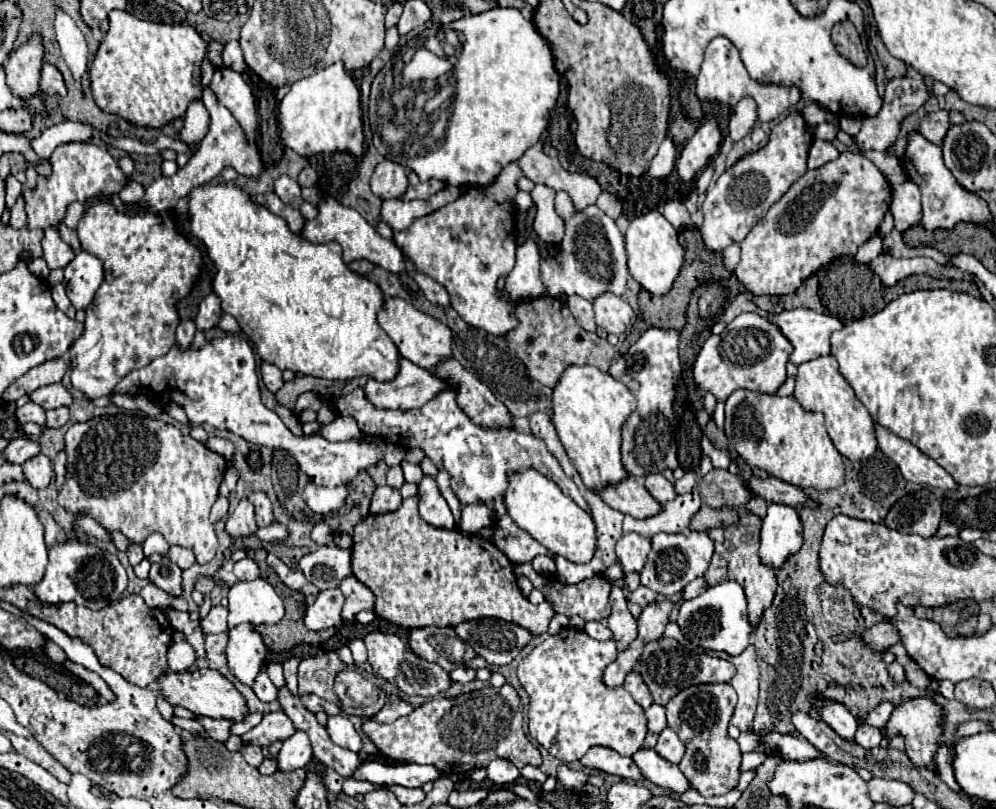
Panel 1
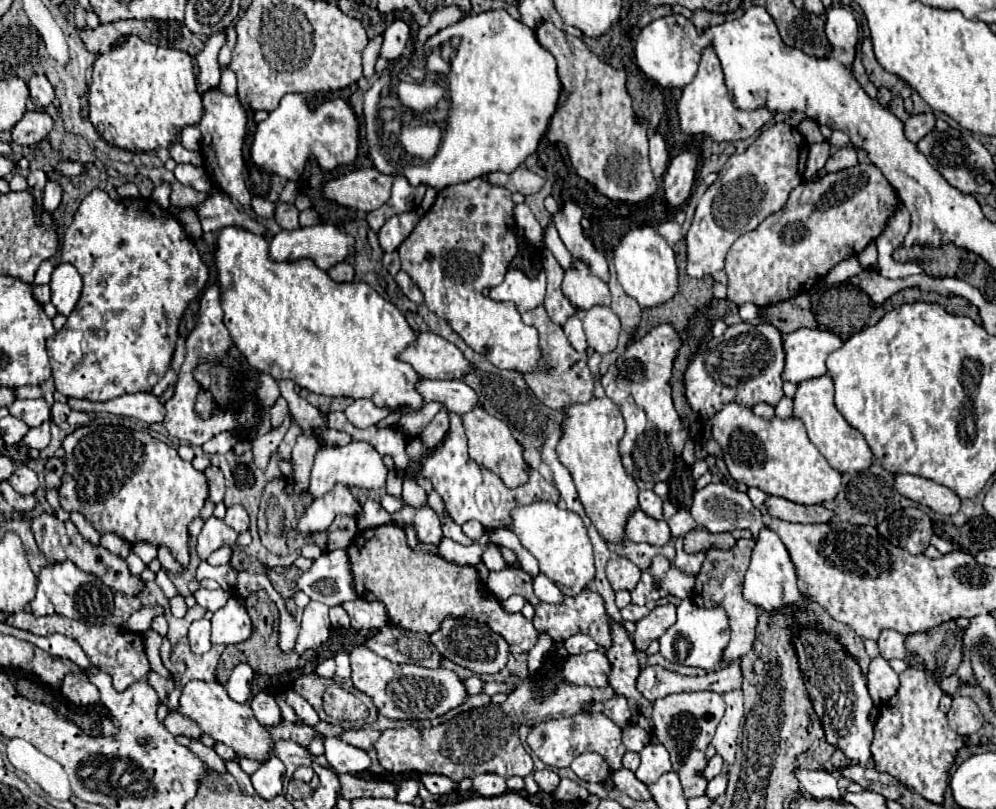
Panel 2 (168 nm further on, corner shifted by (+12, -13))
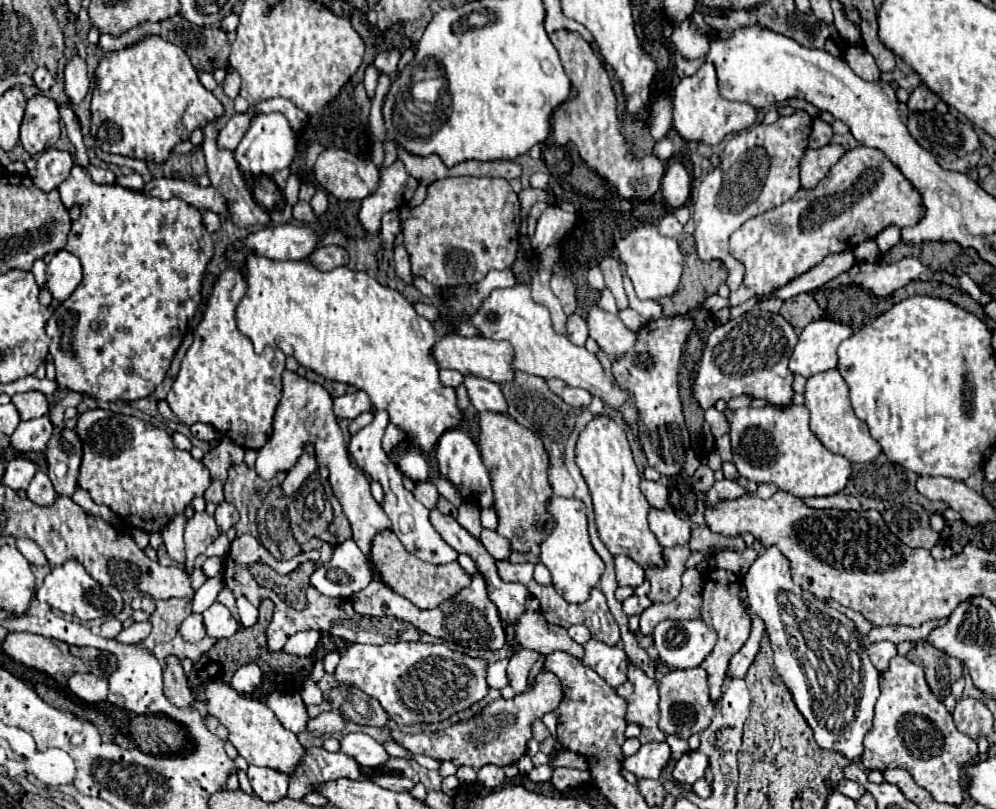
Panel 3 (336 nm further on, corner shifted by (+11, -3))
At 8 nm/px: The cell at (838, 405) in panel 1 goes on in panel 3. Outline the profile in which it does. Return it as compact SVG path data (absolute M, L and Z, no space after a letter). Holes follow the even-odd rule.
M836 369L816 373L806 381L804 405L810 411L812 433L820 439L820 443L828 451L844 455L852 463L868 463L880 455L880 445L870 435L868 425L854 415L848 399L848 385L844 383L844 379Z

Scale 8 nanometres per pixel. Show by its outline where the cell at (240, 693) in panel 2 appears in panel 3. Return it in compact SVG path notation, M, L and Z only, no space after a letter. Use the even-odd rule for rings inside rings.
M248 663L248 665L242 665L242 667L234 673L230 685L232 685L236 691L248 695L248 693L252 693L252 691L260 685L260 679L262 679L260 667L254 665L254 663Z

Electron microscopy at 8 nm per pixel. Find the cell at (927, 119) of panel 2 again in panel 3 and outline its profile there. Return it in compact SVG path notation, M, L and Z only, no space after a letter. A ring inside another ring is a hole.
M922 85L922 87L914 89L914 93L910 95L906 105L910 111L932 111L936 107L936 103L938 103L938 95L934 95L928 87Z

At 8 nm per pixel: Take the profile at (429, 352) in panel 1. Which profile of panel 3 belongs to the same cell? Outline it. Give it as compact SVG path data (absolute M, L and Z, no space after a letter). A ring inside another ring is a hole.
M446 333L432 345L430 355L438 363L440 369L454 369L454 371L460 371L462 375L474 375L474 377L482 377L494 383L504 383L514 377L512 365L510 365L512 347L508 345L508 341L492 341L484 337L466 339L456 333Z

